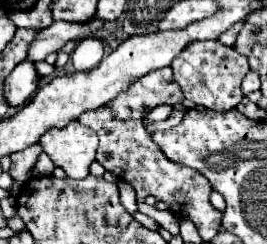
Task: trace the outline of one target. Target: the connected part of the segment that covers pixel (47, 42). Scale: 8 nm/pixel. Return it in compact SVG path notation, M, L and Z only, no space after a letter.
M93 16L91 20L87 22L79 22L79 24L73 24L73 22L53 22L49 28L41 30L41 36L37 36L37 40L33 42L33 48L29 48L29 56L27 60L45 60L47 54L51 52L59 52L63 48L63 44L67 44L69 40L73 42L79 42L83 38L89 38L93 36L93 32L101 30L105 26L105 20Z

